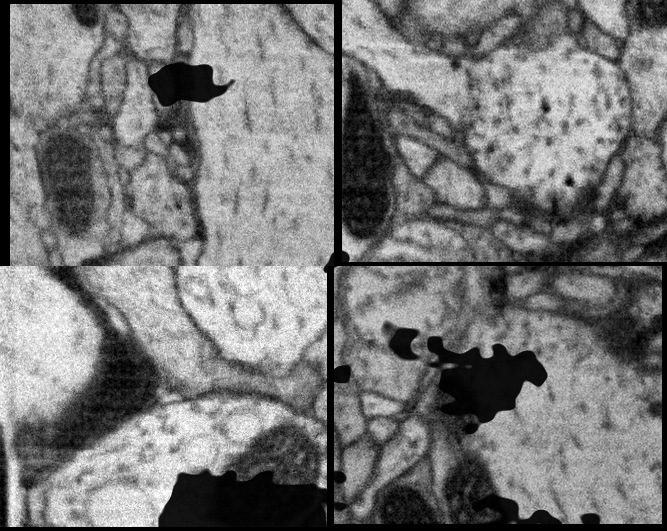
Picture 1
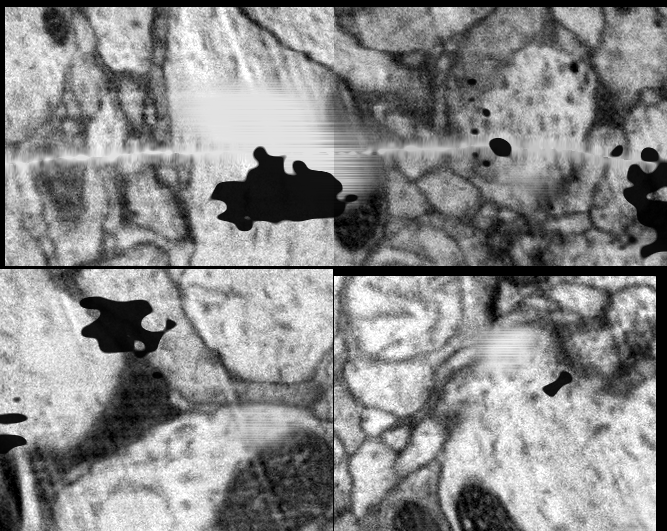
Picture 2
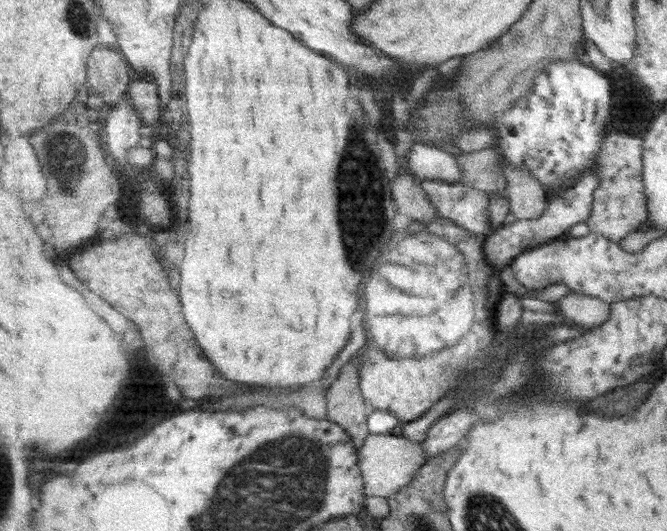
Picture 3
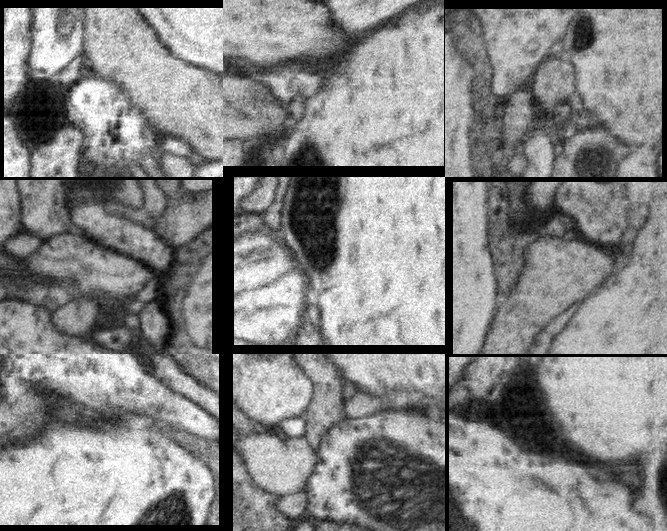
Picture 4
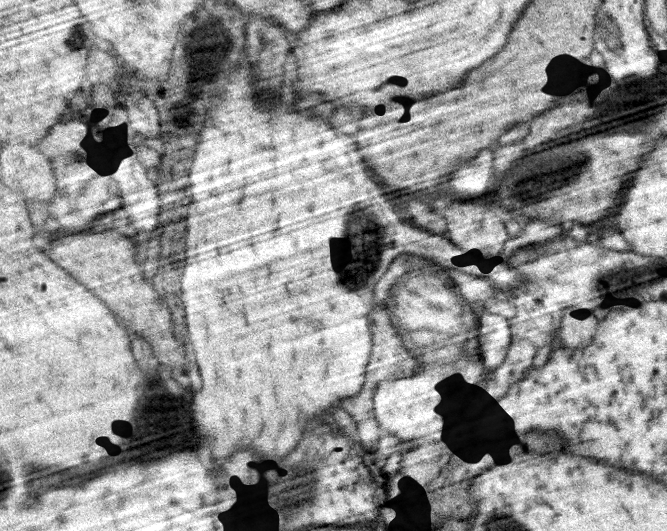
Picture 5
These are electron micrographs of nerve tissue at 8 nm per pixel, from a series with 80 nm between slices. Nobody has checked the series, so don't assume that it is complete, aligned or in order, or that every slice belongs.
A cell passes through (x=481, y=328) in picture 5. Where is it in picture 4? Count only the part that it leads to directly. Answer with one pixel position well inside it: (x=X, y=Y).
(x=152, y=323)

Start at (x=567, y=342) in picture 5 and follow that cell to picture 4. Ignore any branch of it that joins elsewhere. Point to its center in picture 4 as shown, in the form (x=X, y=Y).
(x=76, y=318)

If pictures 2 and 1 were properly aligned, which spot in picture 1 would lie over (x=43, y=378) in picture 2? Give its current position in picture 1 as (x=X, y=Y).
(x=33, y=364)

